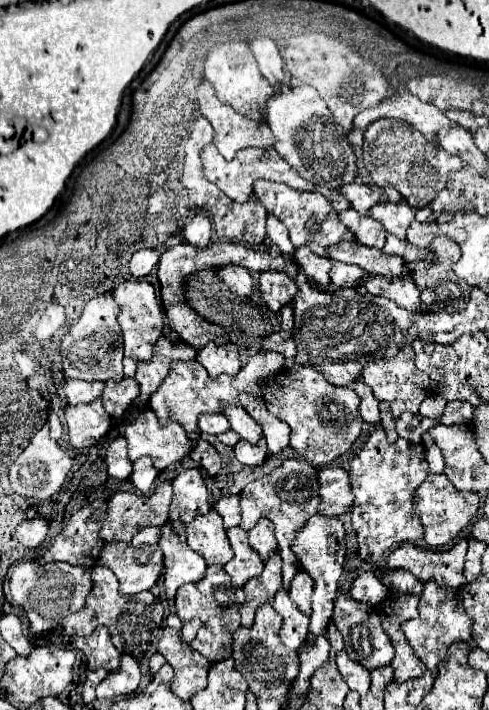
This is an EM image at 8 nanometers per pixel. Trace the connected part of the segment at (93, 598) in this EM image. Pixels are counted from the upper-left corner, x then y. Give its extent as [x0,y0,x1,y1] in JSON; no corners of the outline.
[61,565,165,661]

